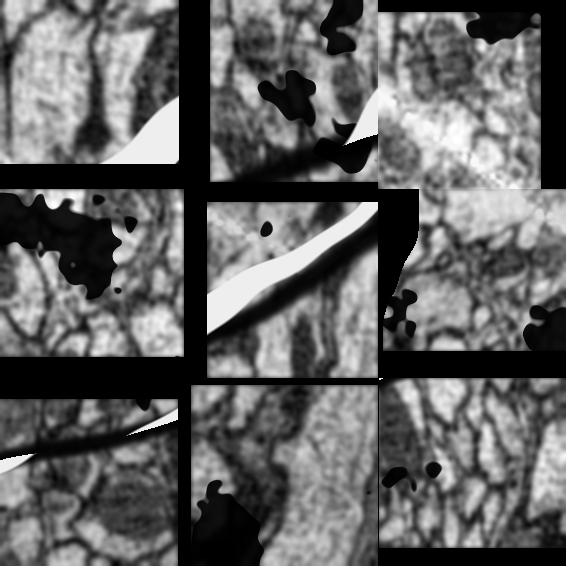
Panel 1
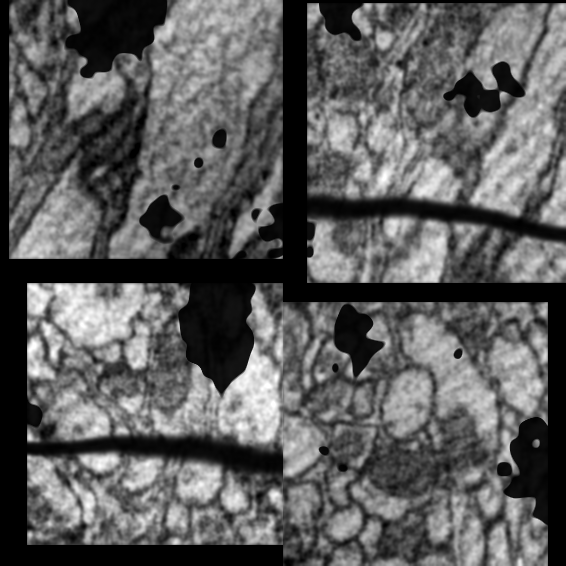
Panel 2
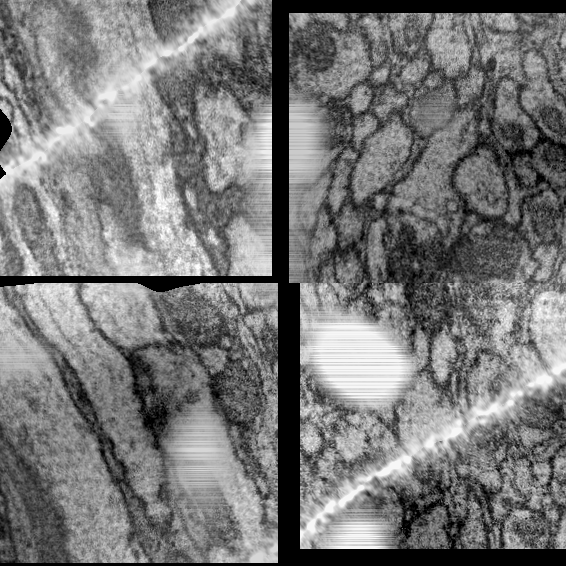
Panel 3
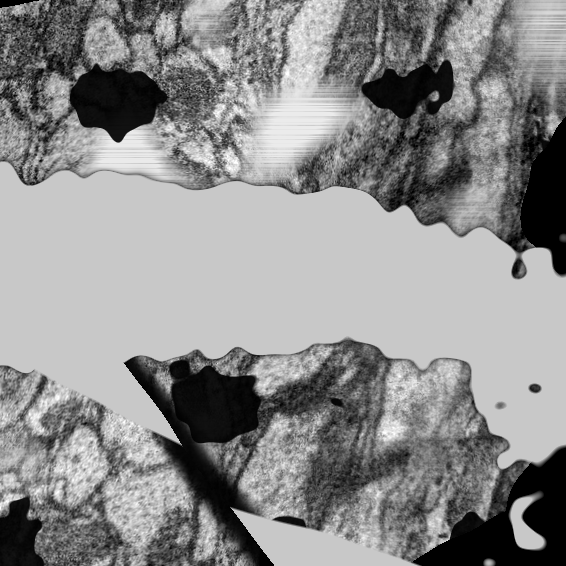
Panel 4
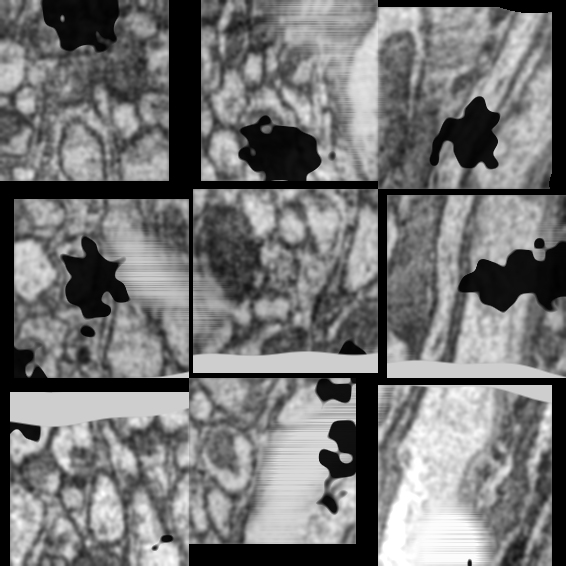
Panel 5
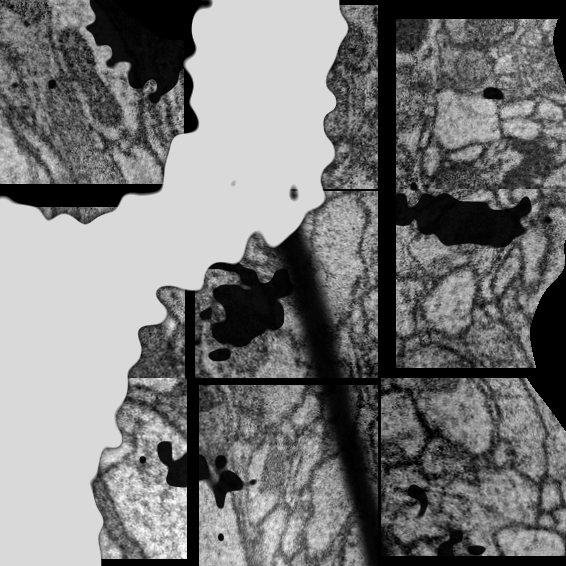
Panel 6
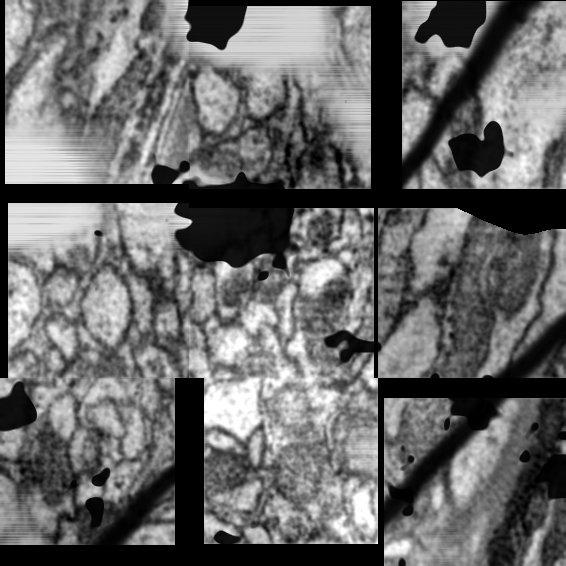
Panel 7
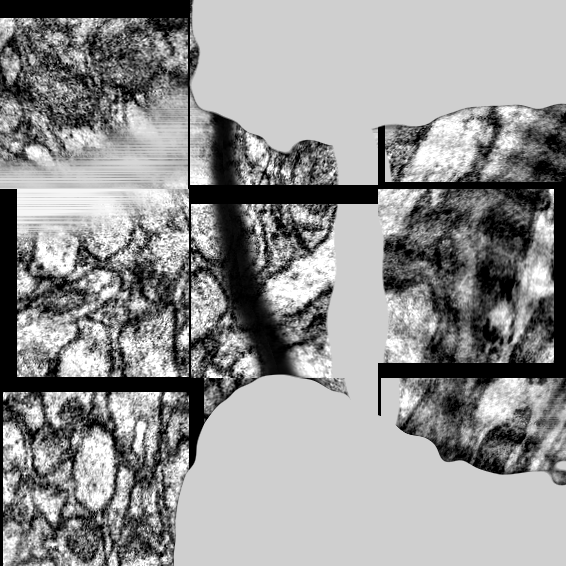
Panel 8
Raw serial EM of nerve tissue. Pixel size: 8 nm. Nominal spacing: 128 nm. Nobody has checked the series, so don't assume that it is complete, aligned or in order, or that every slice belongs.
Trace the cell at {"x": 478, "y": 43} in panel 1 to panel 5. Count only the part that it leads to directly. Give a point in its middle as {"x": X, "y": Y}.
{"x": 299, "y": 102}

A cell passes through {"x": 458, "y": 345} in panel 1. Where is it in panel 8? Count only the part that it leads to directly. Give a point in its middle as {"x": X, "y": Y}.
{"x": 56, "y": 248}

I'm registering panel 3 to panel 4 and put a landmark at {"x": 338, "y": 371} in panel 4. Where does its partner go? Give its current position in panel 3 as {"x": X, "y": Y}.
{"x": 173, "y": 157}

